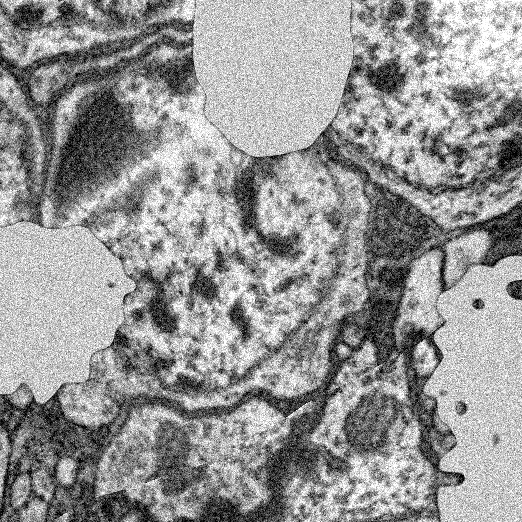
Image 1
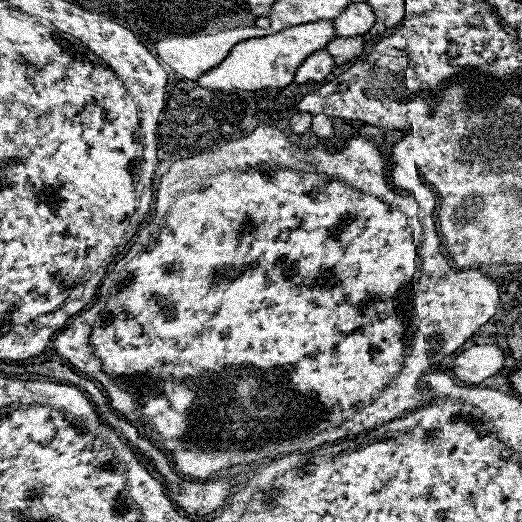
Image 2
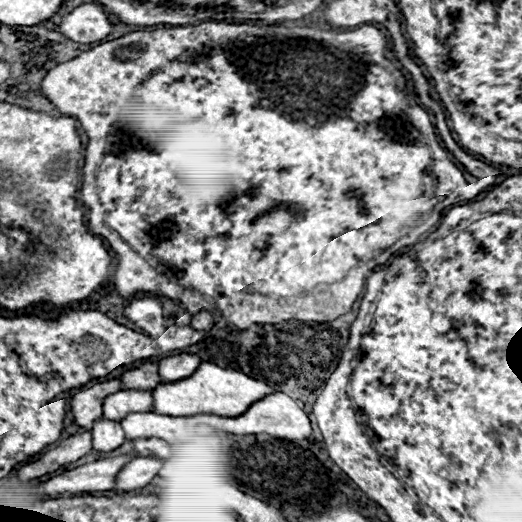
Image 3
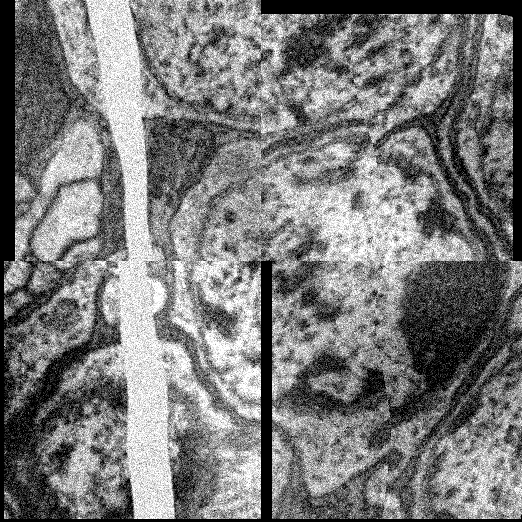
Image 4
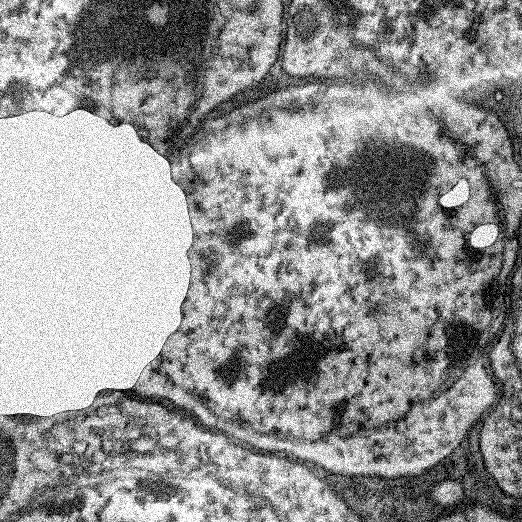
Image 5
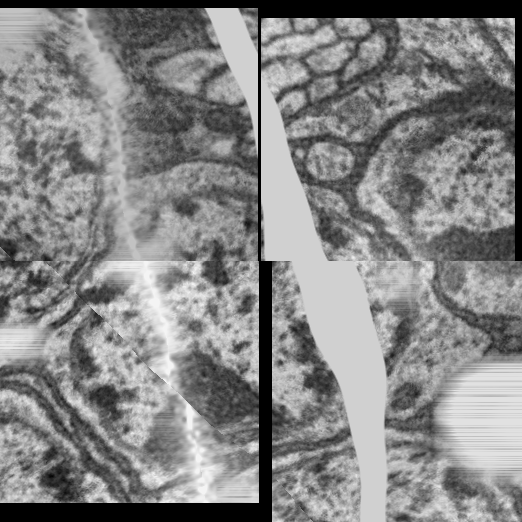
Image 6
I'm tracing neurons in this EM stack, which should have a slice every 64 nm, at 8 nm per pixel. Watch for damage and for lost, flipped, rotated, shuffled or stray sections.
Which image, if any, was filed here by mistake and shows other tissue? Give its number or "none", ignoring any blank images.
5

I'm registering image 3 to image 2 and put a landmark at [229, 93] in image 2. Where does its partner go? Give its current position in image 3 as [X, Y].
[261, 372]

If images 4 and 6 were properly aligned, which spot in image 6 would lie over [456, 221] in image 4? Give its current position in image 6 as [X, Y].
[98, 424]

